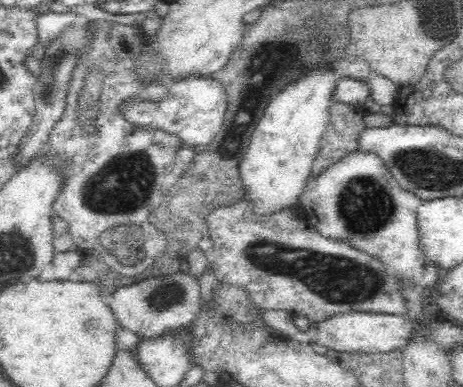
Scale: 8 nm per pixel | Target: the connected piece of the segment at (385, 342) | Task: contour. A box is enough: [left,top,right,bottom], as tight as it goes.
[265,310,409,354]

